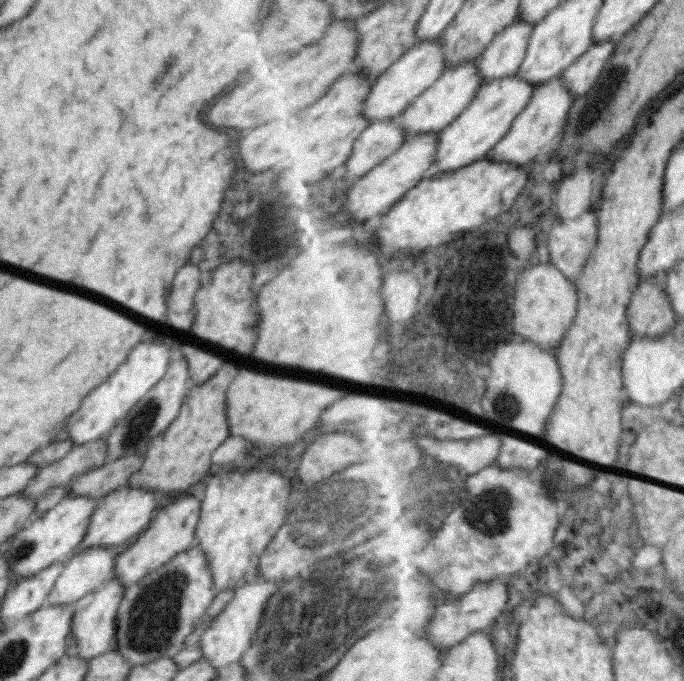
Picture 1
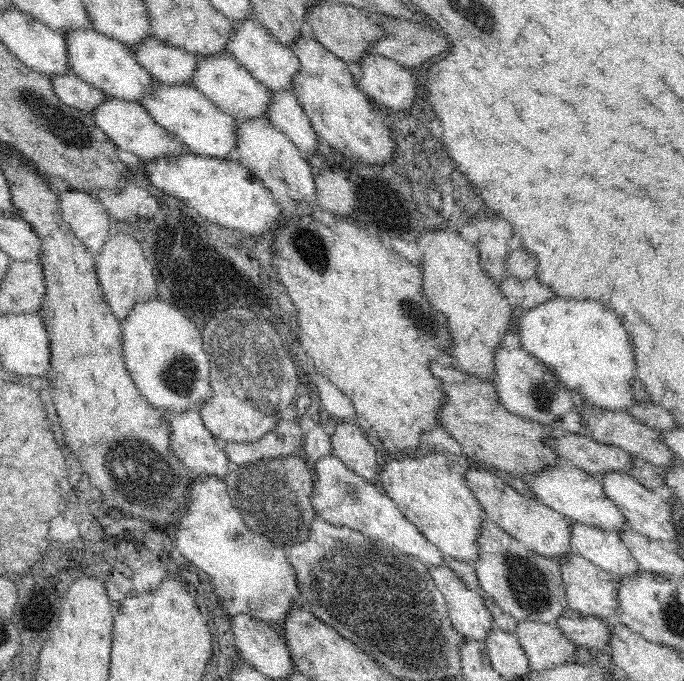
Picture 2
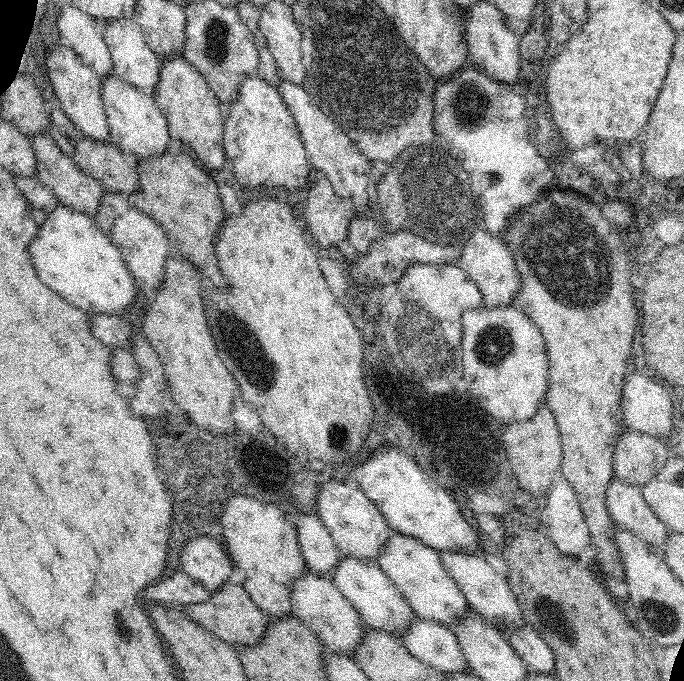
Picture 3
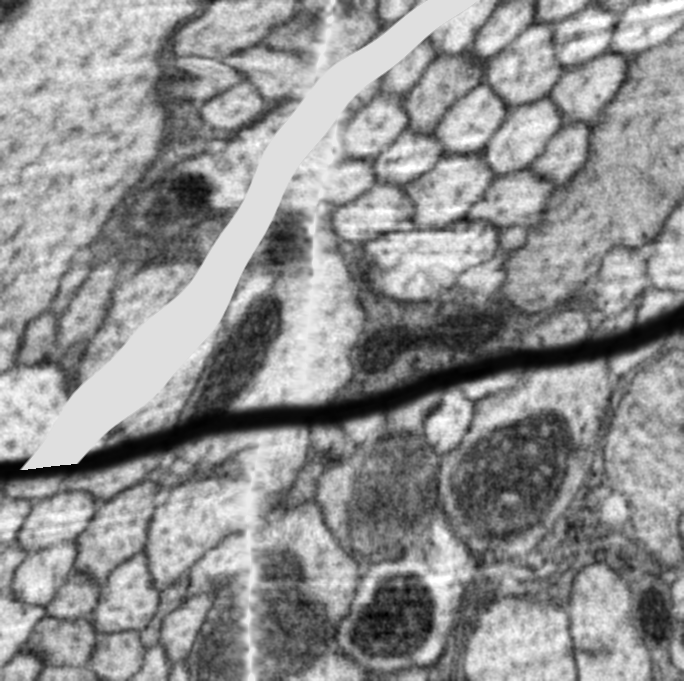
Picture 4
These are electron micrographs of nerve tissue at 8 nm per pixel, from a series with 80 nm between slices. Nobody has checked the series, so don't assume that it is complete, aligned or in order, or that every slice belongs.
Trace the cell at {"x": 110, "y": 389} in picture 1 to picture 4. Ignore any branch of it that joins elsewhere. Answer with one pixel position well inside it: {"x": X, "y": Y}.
{"x": 10, "y": 422}

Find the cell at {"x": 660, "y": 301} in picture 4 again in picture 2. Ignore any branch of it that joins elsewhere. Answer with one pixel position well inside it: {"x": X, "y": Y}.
{"x": 14, "y": 237}

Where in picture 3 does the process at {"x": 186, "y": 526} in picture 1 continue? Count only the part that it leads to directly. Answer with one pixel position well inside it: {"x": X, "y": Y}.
{"x": 195, "y": 116}

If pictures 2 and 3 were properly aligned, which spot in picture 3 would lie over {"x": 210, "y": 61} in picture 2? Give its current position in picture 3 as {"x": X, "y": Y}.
{"x": 402, "y": 643}

